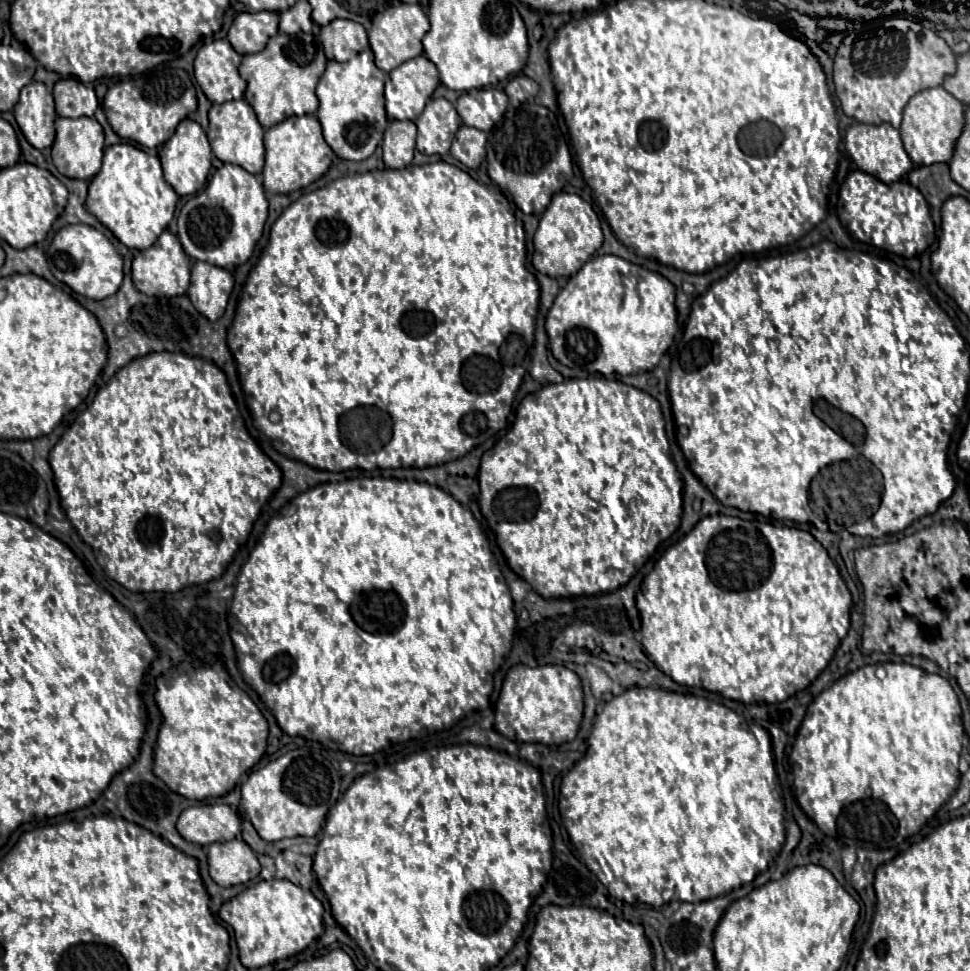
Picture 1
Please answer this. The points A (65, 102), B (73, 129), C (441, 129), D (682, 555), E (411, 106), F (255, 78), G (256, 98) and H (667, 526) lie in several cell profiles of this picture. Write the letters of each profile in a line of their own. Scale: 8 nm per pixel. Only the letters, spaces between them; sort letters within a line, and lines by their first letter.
A
B
C
D
E
F G
H

